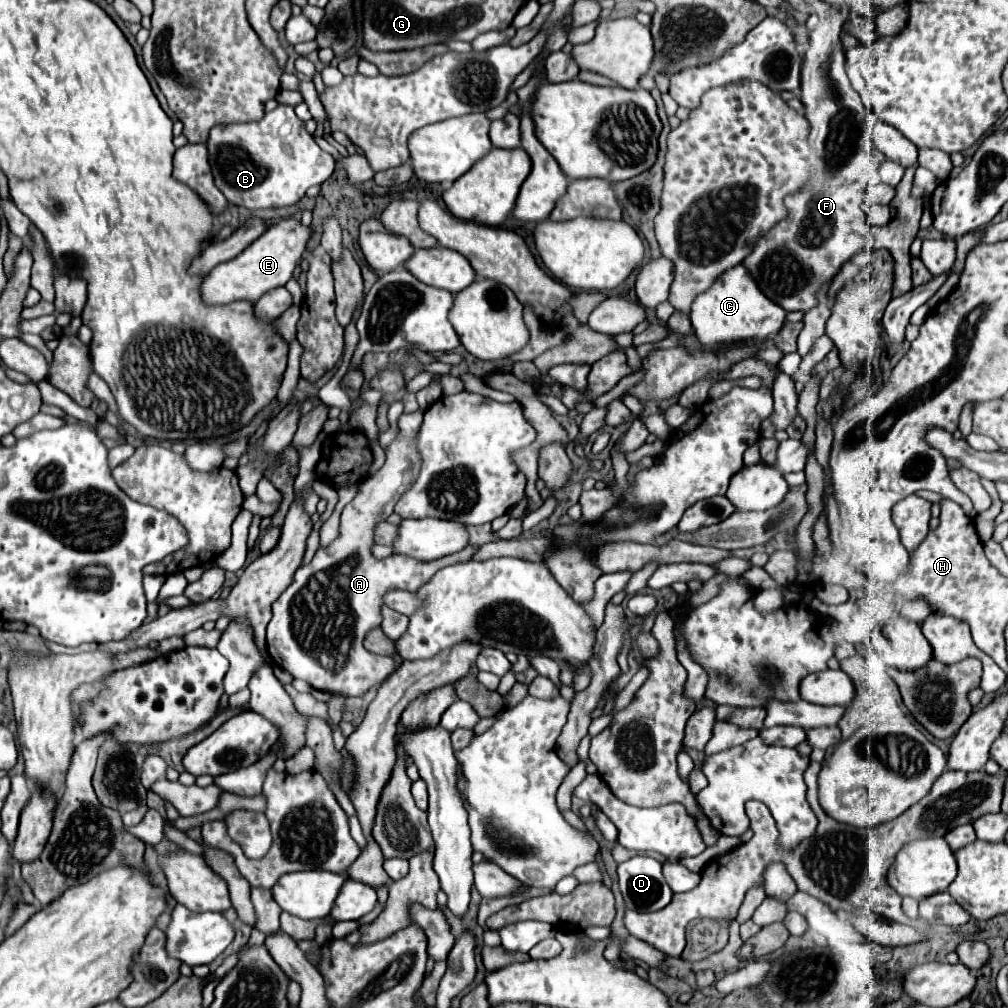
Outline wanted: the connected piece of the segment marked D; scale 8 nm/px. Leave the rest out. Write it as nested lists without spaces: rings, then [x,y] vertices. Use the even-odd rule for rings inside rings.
[[[637,855],[617,867],[619,889],[625,907],[633,911],[659,911],[669,901],[673,891],[663,879],[661,863],[647,855]]]

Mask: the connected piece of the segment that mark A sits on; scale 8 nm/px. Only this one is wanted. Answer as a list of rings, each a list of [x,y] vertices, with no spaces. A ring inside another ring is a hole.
[[[423,409],[399,417],[395,441],[383,449],[383,467],[367,477],[353,501],[345,505],[339,519],[339,537],[327,547],[319,547],[307,567],[297,569],[293,583],[273,605],[273,619],[267,625],[267,653],[273,663],[289,671],[295,679],[307,681],[313,689],[353,697],[353,689],[369,689],[389,677],[397,669],[395,661],[369,653],[363,647],[363,639],[373,627],[381,625],[383,597],[391,589],[417,591],[439,571],[435,563],[423,563],[411,557],[377,559],[371,553],[375,525],[393,513],[399,497],[411,489],[419,475],[421,461],[419,449],[415,449],[415,437],[421,423]]]

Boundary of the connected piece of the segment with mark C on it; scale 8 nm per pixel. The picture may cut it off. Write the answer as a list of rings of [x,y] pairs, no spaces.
[[[741,263],[737,269],[727,269],[727,273],[723,273],[723,277],[715,281],[715,285],[711,285],[711,289],[695,297],[689,319],[699,341],[711,349],[717,345],[729,345],[739,341],[773,339],[785,323],[785,311],[761,293],[753,277],[747,273],[745,265]]]

